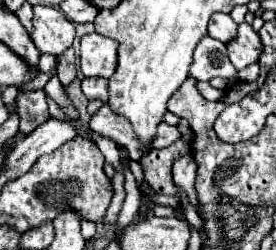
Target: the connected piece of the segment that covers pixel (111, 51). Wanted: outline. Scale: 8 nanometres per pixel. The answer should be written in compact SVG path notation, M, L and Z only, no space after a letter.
M97 33L81 39L81 71L85 77L109 79L117 69L117 41Z

